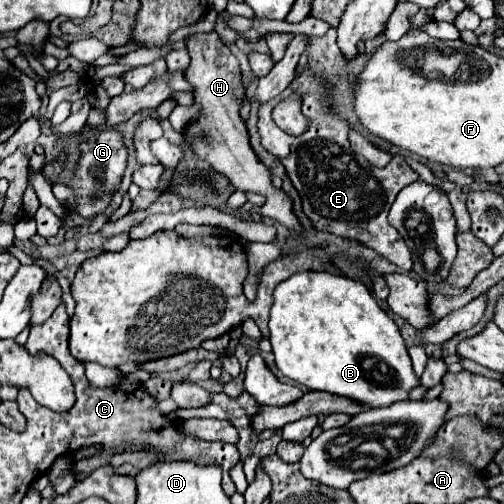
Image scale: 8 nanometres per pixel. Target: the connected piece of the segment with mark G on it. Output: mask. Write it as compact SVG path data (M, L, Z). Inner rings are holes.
M85 126L81 130L81 160L75 168L73 182L71 184L55 182L53 184L55 198L69 212L77 212L83 218L91 220L99 216L111 204L113 194L121 186L121 180L127 168L127 158L129 158L129 152L123 144L123 136L117 130L99 130L99 128Z

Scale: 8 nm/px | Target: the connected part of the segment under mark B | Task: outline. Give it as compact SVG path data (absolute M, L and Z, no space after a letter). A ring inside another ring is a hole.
M299 272L283 280L275 288L273 298L269 340L273 344L275 364L287 378L307 386L307 390L329 392L371 408L409 400L409 392L419 386L419 378L413 372L399 326L385 310L381 310L377 300L361 282L345 276L333 276L329 272Z

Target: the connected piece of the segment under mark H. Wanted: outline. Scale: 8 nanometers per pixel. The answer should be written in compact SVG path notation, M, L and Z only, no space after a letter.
M217 32L189 36L187 50L191 56L191 64L185 70L185 76L195 86L195 92L193 92L195 102L201 104L203 110L201 110L199 122L191 124L183 138L187 140L191 150L199 154L199 158L209 162L217 174L223 174L225 178L229 178L229 182L237 190L243 190L243 192L251 190L251 192L263 194L267 198L267 202L259 208L263 216L275 218L283 226L301 232L301 224L291 210L291 200L287 198L285 192L281 192L279 188L273 188L267 166L259 164L259 160L255 160L255 154L251 152L245 120L239 116L241 96L245 94L245 88L241 82L237 58L231 54L229 46L225 46L219 40Z

